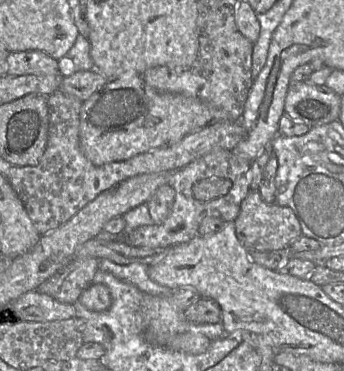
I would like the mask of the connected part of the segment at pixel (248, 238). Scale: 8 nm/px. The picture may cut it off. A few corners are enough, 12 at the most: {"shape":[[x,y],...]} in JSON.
{"shape":[[250,190],[235,220],[248,250],[290,249],[302,236],[292,209]]}

